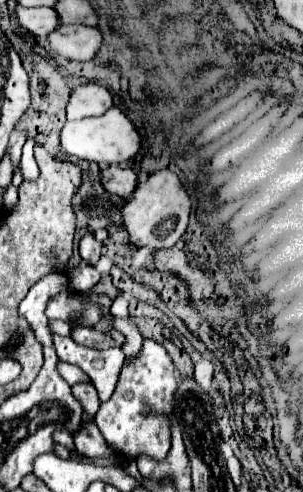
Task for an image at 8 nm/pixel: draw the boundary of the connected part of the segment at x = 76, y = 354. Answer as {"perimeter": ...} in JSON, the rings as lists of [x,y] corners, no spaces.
{"perimeter":[[[54,334],[54,348],[60,360],[76,364],[88,374],[88,378],[96,384],[102,402],[112,396],[124,364],[124,354],[120,348],[108,350],[82,348],[80,344],[74,344],[74,340],[70,340],[68,336],[58,334]]]}

